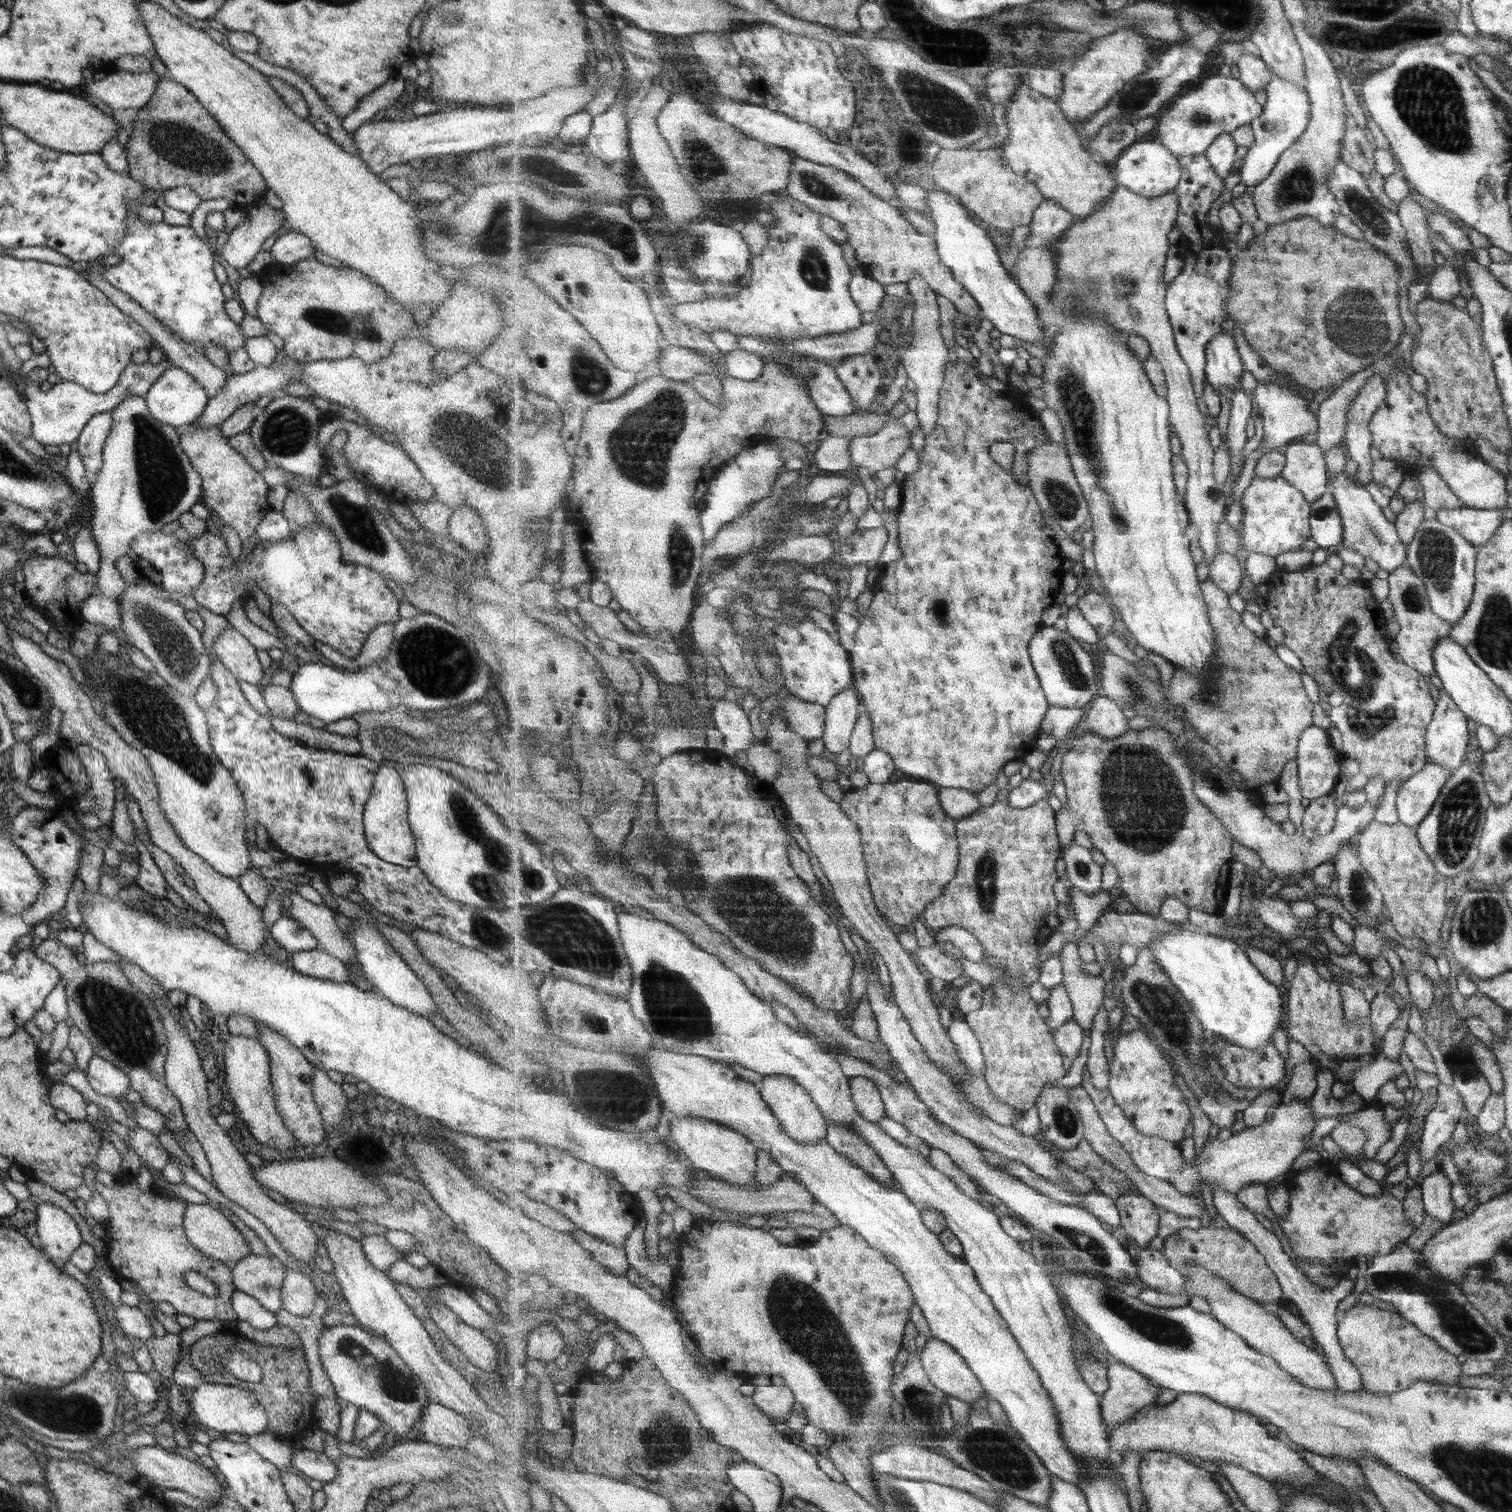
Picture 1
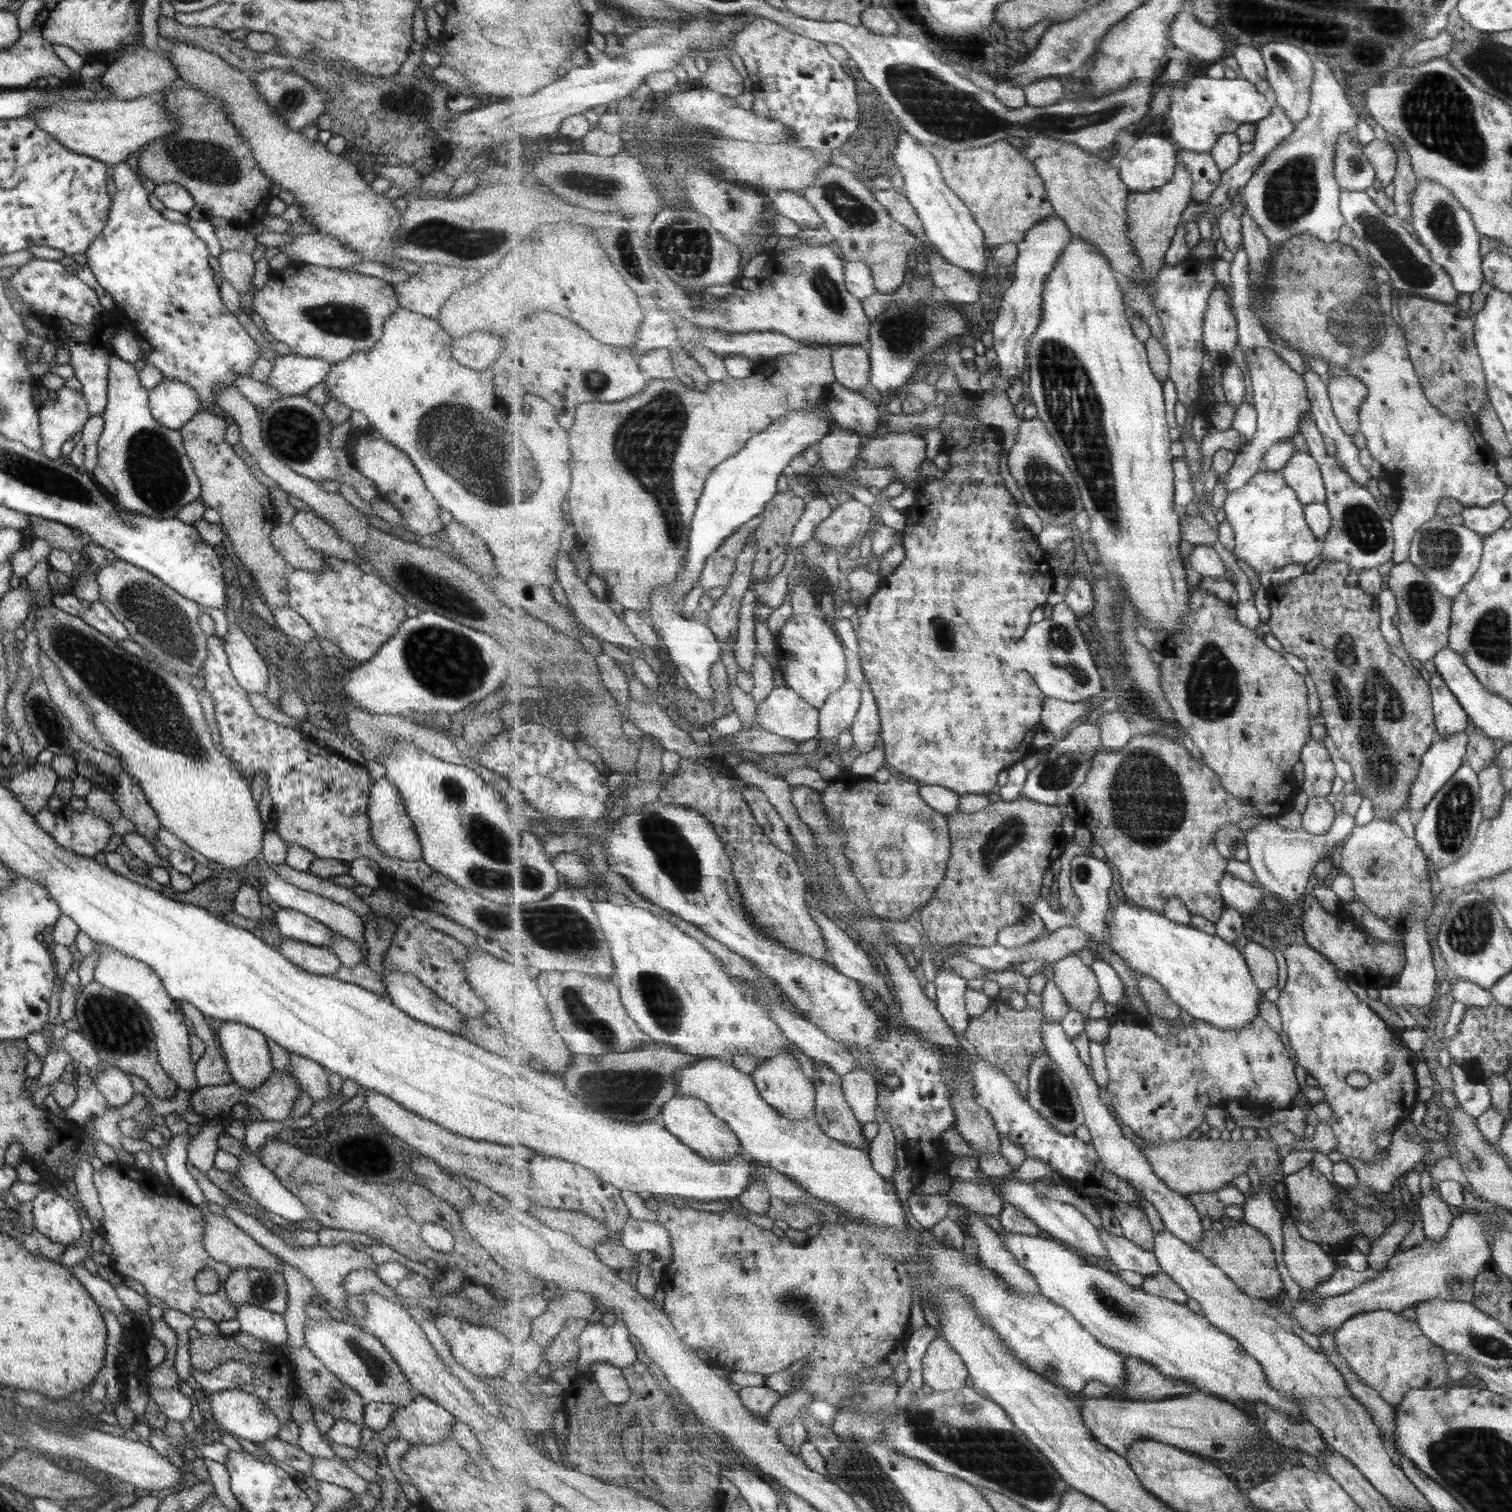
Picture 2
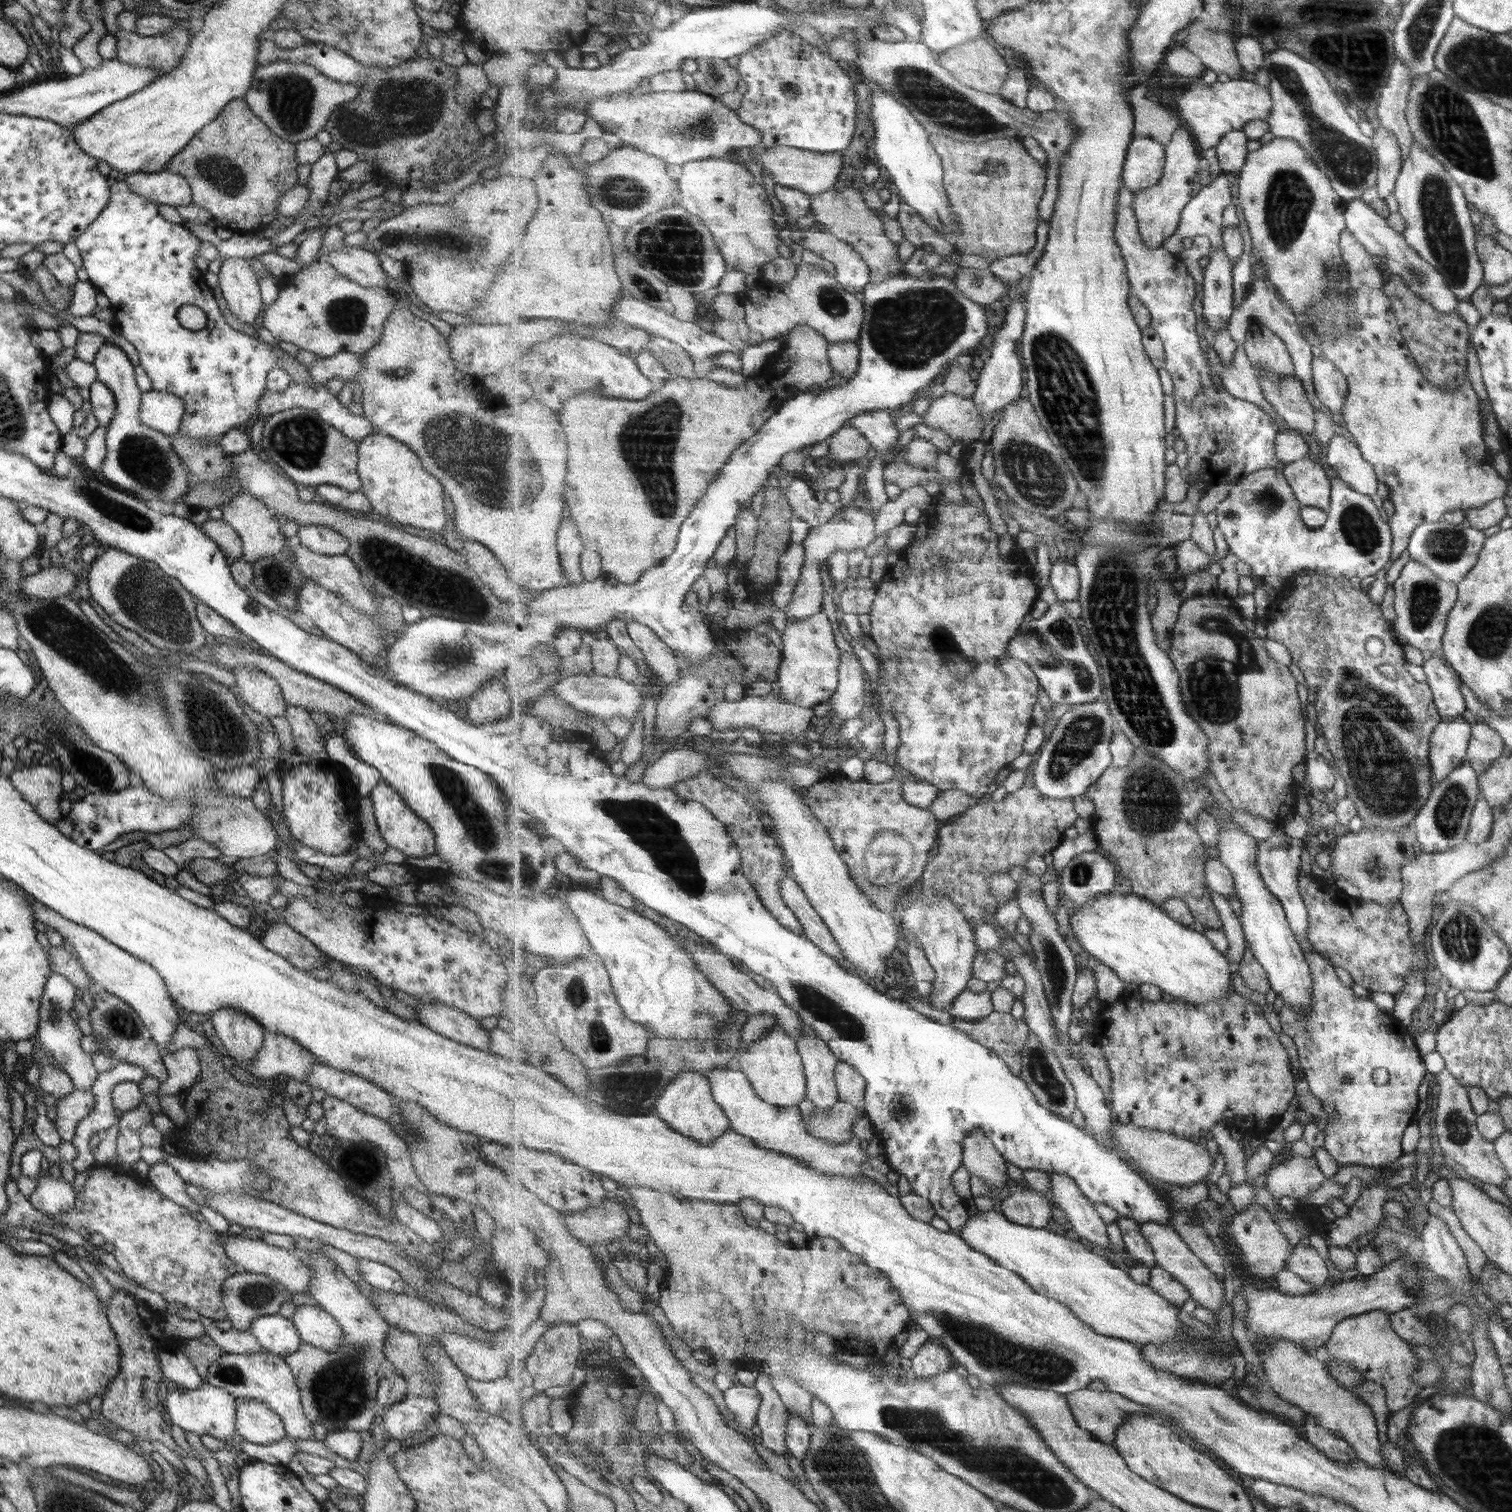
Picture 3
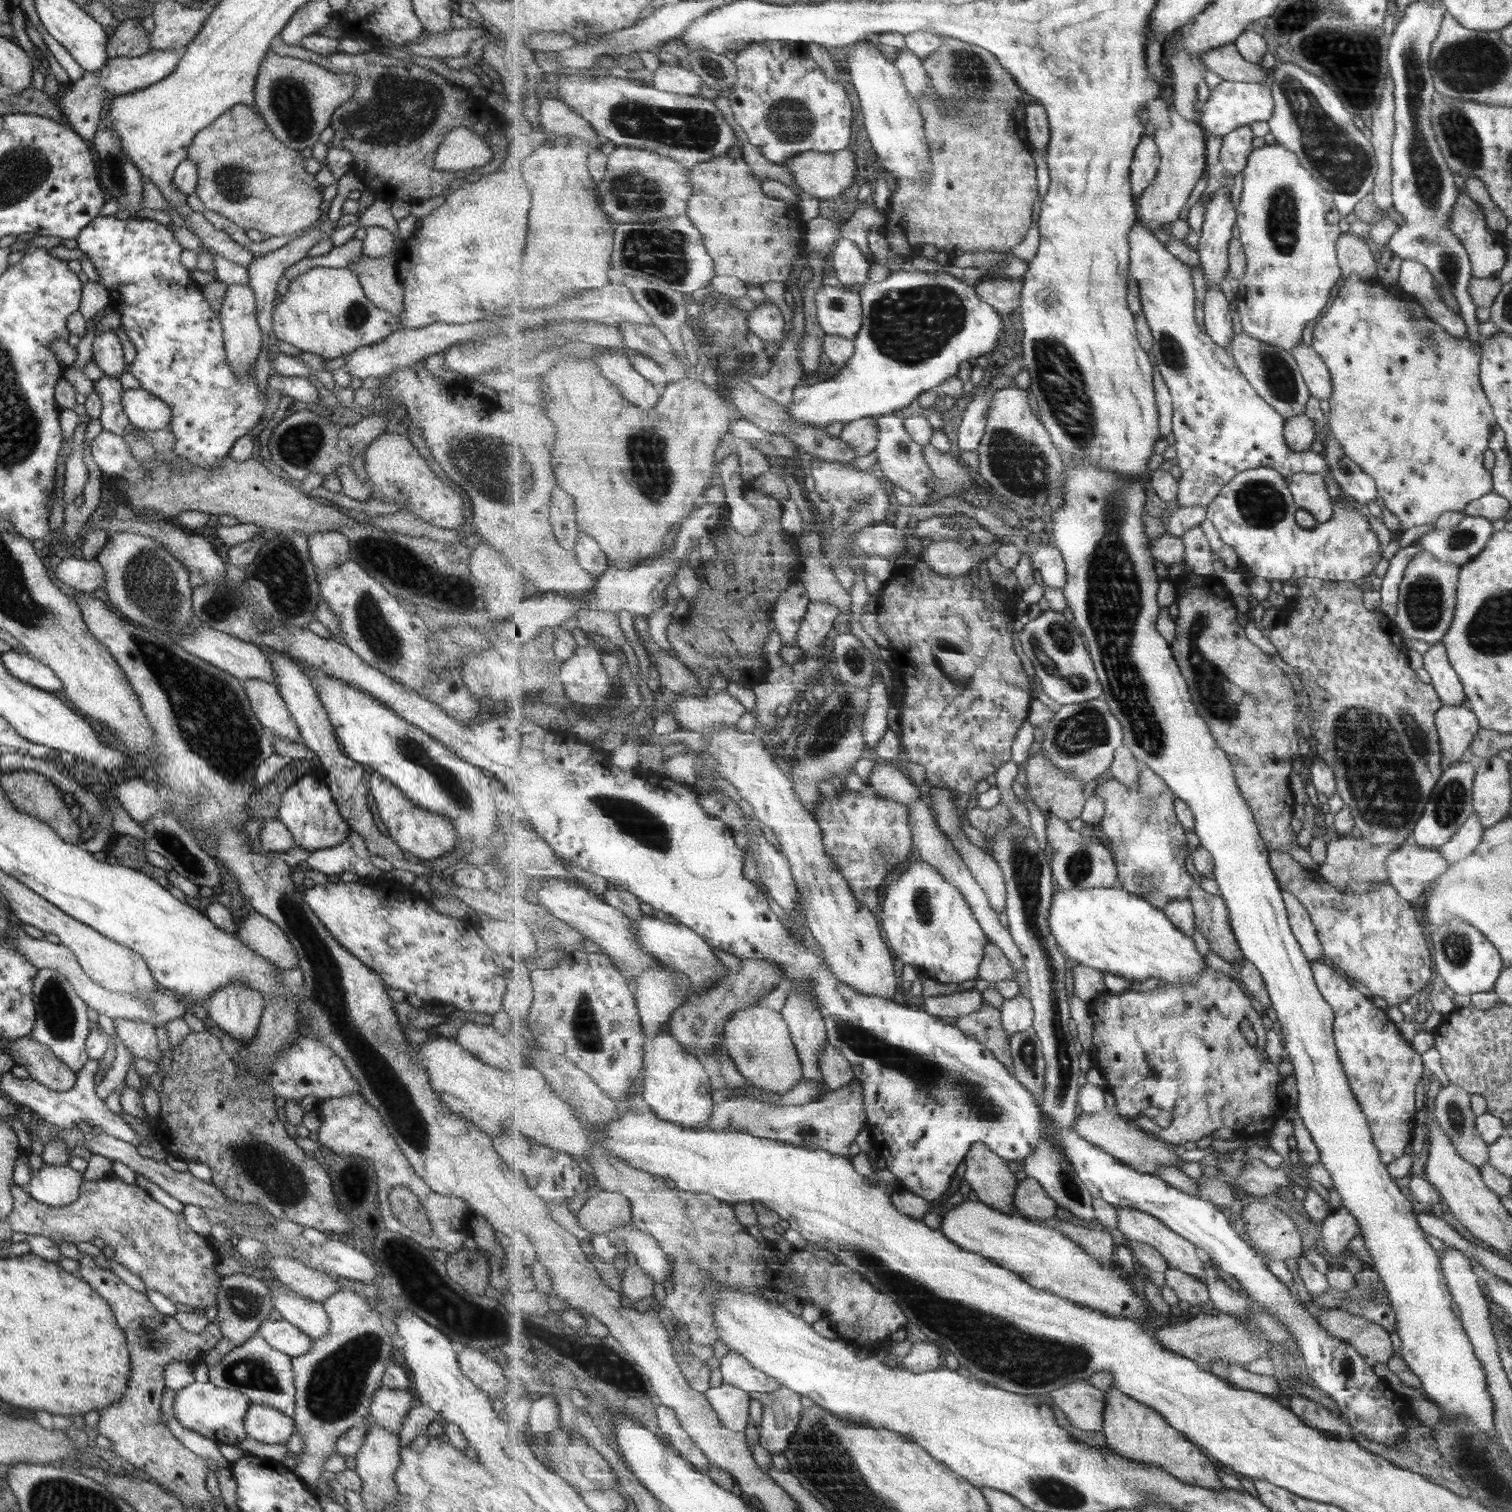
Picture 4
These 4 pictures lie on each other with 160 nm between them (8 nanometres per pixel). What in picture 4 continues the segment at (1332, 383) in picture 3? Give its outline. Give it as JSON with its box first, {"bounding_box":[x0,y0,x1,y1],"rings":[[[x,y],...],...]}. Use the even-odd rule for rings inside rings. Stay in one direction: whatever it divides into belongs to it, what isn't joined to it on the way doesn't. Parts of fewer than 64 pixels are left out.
{"bounding_box":[1292,342,1332,400],"rings":[[[1301,342],[1292,350],[1309,394],[1319,400],[1328,400],[1332,393],[1329,371],[1325,363],[1307,342]]]}

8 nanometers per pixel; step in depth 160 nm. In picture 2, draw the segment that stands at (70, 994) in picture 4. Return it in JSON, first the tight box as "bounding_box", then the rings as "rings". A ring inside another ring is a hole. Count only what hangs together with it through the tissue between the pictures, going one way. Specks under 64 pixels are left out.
{"bounding_box":[64,1071,106,1129],"rings":[[[81,1071],[77,1077],[76,1097],[69,1108],[64,1109],[65,1118],[75,1126],[83,1129],[87,1116],[99,1116],[106,1110],[106,1100],[96,1089],[93,1073]]]}

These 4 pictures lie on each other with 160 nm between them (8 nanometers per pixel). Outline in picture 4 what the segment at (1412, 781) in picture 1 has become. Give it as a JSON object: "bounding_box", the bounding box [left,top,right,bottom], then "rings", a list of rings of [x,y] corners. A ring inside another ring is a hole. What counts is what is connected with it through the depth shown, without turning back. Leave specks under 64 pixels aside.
{"bounding_box":[1434,705,1479,766],"rings":[[[1440,705],[1435,712],[1434,726],[1443,766],[1467,757],[1473,736],[1479,729],[1475,715],[1461,706]]]}

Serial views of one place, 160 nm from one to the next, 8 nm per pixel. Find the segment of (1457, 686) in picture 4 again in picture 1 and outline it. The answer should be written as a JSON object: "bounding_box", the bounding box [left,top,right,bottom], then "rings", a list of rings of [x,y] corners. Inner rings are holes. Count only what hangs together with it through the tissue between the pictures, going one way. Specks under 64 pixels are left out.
{"bounding_box":[1424,689,1468,775],"rings":[[[1442,689],[1439,690],[1439,696],[1434,703],[1431,721],[1427,724],[1424,734],[1426,762],[1446,768],[1451,775],[1461,766],[1468,738],[1466,717],[1455,707],[1451,697]]]}

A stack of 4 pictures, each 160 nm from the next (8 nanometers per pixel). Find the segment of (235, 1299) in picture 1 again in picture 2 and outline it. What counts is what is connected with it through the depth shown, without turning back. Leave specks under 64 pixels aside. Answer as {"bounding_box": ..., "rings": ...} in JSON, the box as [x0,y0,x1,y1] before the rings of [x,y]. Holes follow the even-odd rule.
{"bounding_box":[236,1304,287,1346],"rings":[[[241,1304],[236,1310],[236,1316],[240,1331],[249,1333],[271,1346],[284,1346],[287,1333],[281,1315],[251,1306],[251,1304]]]}

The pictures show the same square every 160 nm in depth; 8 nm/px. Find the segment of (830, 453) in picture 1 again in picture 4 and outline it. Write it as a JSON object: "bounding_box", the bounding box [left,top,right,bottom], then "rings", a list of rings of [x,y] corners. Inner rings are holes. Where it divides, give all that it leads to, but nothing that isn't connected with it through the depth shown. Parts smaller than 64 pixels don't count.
{"bounding_box":[839,417,880,456],"rings":[[[867,417],[844,424],[839,437],[855,451],[857,456],[867,456],[876,450],[880,441],[876,417]]]}

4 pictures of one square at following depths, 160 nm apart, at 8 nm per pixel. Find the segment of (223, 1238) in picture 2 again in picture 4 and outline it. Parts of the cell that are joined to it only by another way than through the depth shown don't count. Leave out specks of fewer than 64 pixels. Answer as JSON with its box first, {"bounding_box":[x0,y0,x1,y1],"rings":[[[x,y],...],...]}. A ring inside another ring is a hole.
{"bounding_box":[264,1251,342,1303],"rings":[[[266,1251],[264,1257],[265,1266],[267,1270],[273,1272],[275,1279],[279,1280],[280,1284],[284,1284],[291,1292],[294,1292],[302,1298],[311,1300],[313,1302],[322,1303],[325,1298],[329,1298],[330,1294],[339,1290],[342,1287],[335,1278],[329,1276],[320,1270],[315,1270],[287,1255],[273,1254]]]}

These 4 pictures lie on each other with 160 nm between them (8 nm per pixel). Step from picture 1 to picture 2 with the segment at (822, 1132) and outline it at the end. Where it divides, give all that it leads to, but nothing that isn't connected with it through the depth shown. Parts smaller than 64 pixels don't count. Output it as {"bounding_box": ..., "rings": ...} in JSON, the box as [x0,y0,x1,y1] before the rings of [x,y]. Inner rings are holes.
{"bounding_box":[752,1052,816,1120],"rings":[[[784,1052],[771,1058],[759,1059],[759,1065],[752,1073],[761,1096],[787,1118],[809,1120],[816,1116],[816,1086],[802,1069],[798,1058]]]}

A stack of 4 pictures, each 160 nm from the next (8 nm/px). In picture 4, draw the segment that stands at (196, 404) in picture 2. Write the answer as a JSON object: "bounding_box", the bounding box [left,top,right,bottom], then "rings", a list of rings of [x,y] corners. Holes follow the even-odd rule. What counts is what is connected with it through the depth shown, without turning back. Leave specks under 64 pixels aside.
{"bounding_box":[120,389,171,430],"rings":[[[122,389],[120,403],[128,421],[139,430],[161,430],[168,428],[171,418],[169,406],[146,390]]]}

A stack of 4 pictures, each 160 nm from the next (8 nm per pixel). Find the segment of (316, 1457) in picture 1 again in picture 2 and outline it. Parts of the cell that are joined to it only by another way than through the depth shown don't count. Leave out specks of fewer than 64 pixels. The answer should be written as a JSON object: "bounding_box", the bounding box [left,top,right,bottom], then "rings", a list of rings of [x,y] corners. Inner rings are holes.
{"bounding_box":[310,1457,368,1498],"rings":[[[311,1457],[310,1474],[317,1481],[336,1484],[349,1492],[367,1498],[368,1482],[359,1477],[338,1458],[325,1459]]]}

